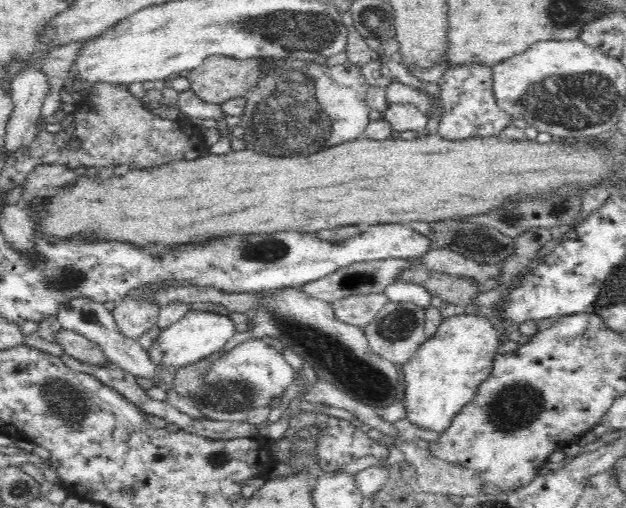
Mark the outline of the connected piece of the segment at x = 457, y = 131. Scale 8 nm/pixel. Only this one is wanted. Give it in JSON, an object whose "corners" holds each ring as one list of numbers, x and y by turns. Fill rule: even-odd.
{"corners":[[487,66,450,67,437,82,439,96,444,104,444,114,439,122,438,133,446,140,470,140,499,136,508,126,513,126,514,117,498,105,494,95,494,75]]}

